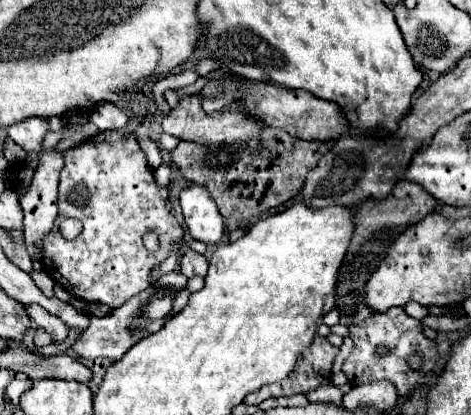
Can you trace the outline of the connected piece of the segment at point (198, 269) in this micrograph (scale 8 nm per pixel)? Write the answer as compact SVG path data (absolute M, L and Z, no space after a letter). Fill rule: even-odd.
M187 249L183 255L181 255L181 261L179 261L179 271L187 277L193 277L193 275L207 275L207 259L205 255L199 255L197 251L191 251Z

